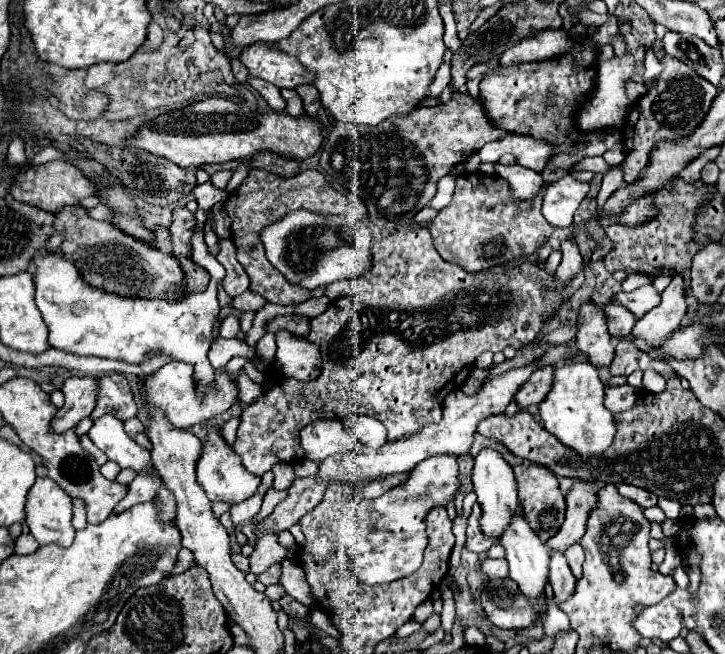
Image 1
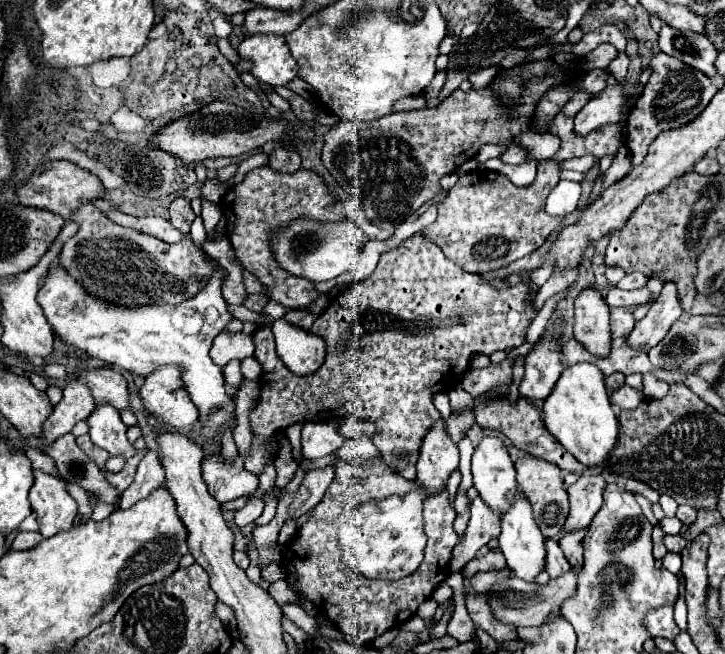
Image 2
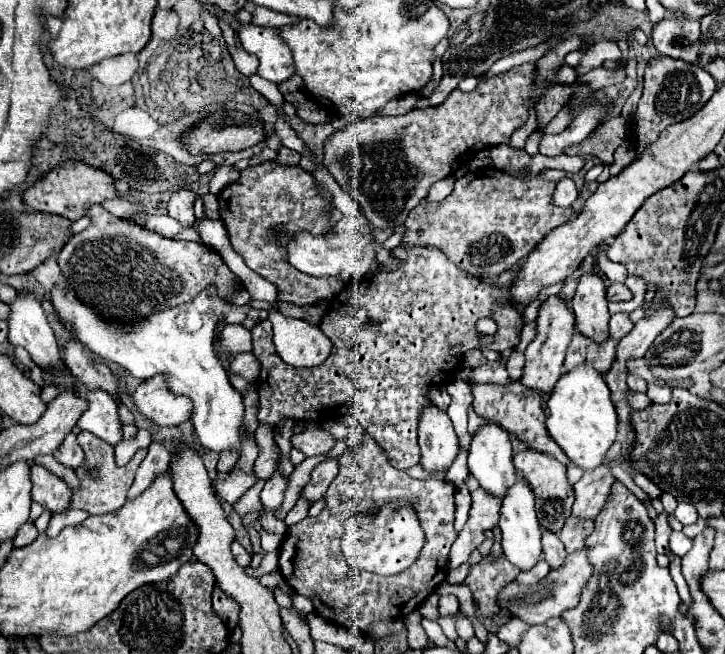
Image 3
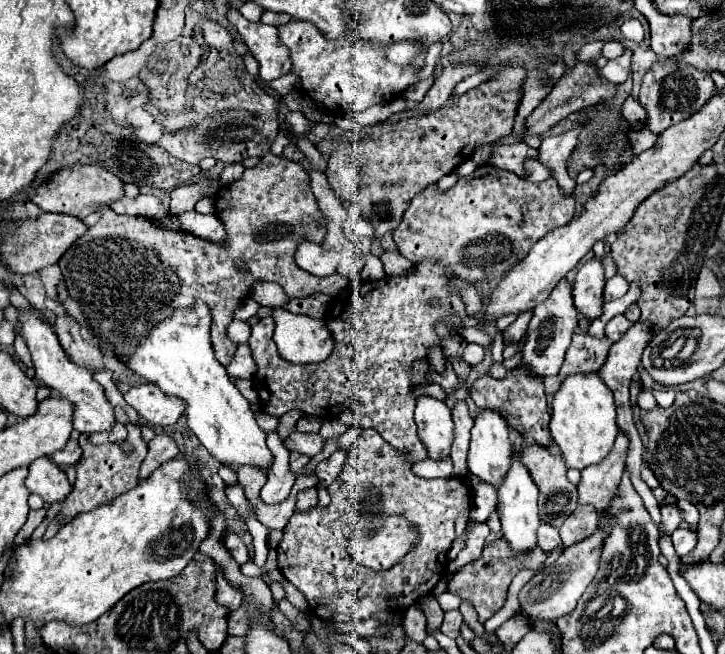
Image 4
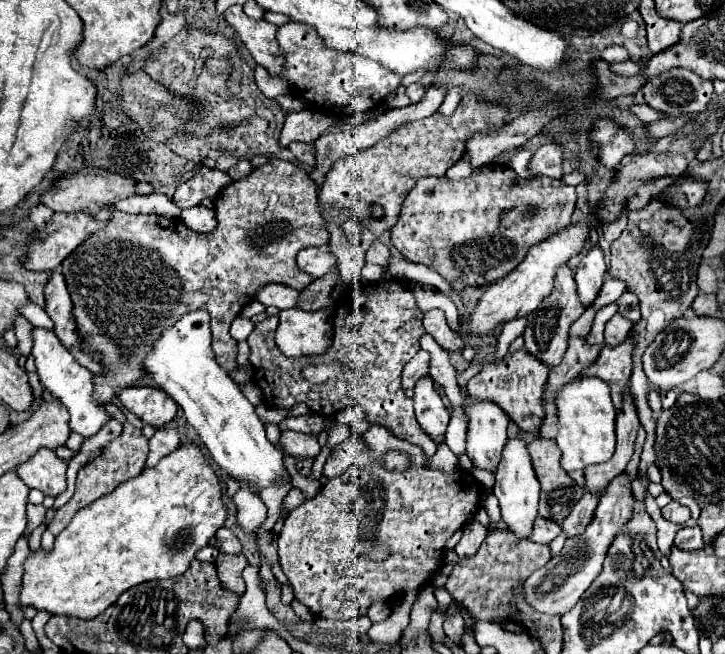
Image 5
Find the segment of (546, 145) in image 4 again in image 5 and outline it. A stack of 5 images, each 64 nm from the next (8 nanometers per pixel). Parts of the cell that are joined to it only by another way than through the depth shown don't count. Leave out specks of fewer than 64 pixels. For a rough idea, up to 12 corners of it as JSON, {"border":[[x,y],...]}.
{"border":[[540,146],[528,170],[532,174],[562,176],[562,148]]}

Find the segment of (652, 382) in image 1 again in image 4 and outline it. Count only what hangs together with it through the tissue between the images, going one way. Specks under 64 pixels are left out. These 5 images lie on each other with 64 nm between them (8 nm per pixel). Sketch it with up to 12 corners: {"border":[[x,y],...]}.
{"border":[[672,388],[654,390],[656,402],[666,408],[674,402]]}

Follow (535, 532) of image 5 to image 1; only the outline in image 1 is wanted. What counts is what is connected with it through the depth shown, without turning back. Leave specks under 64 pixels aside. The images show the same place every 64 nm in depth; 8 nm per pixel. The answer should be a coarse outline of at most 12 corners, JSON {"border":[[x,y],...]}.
{"border":[[562,552],[550,554],[550,584],[558,602],[574,592],[576,578]]}

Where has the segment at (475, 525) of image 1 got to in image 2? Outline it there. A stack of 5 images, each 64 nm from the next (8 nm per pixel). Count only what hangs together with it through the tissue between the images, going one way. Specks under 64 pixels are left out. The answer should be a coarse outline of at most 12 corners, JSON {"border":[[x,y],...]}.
{"border":[[478,496],[464,538],[452,550],[450,570],[500,536],[500,514]]}

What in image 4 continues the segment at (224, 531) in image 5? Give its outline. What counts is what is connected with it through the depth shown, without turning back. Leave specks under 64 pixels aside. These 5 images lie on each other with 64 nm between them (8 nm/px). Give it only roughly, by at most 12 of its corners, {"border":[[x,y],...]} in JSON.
{"border":[[226,532],[222,542],[238,564],[248,562],[238,534]]}

